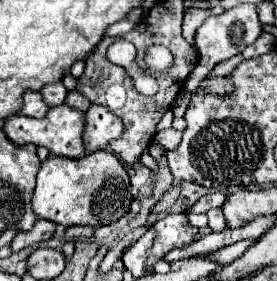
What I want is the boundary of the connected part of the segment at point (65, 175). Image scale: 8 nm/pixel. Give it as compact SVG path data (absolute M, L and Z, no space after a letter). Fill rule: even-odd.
M108 150L86 154L80 160L48 156L36 176L32 208L38 218L62 226L104 226L130 210L130 178L124 164Z

